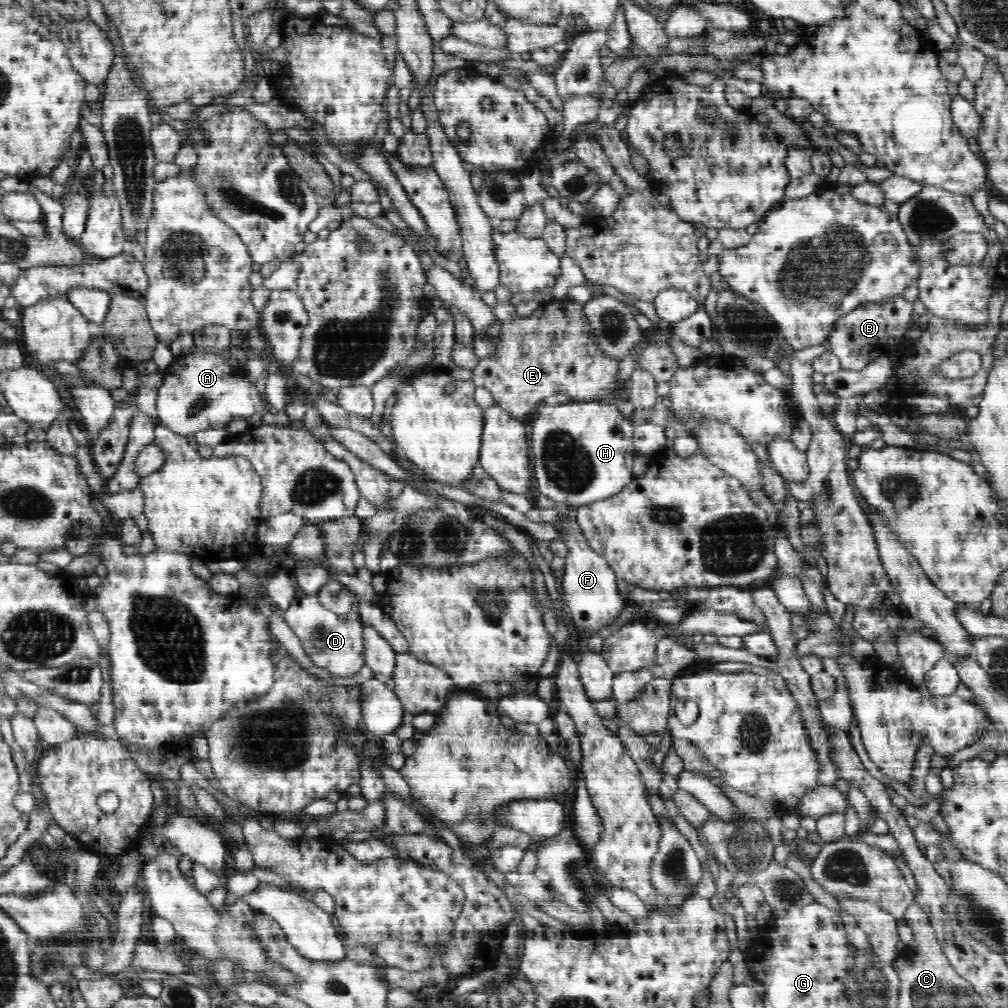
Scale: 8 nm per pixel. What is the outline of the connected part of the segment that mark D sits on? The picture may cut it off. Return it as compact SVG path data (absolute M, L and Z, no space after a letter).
M299 595L288 608L281 612L288 626L300 639L302 650L312 660L312 664L327 670L333 677L352 677L365 665L363 640L365 625L361 620L359 606L355 602L351 612L338 614L321 604L316 595Z

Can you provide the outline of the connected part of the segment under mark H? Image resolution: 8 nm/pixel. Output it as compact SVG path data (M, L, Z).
M589 401L541 407L531 431L537 494L544 494L556 504L579 507L591 501L606 500L626 488L634 477L632 462L638 454L634 448L634 426L630 419L626 419L616 407Z

